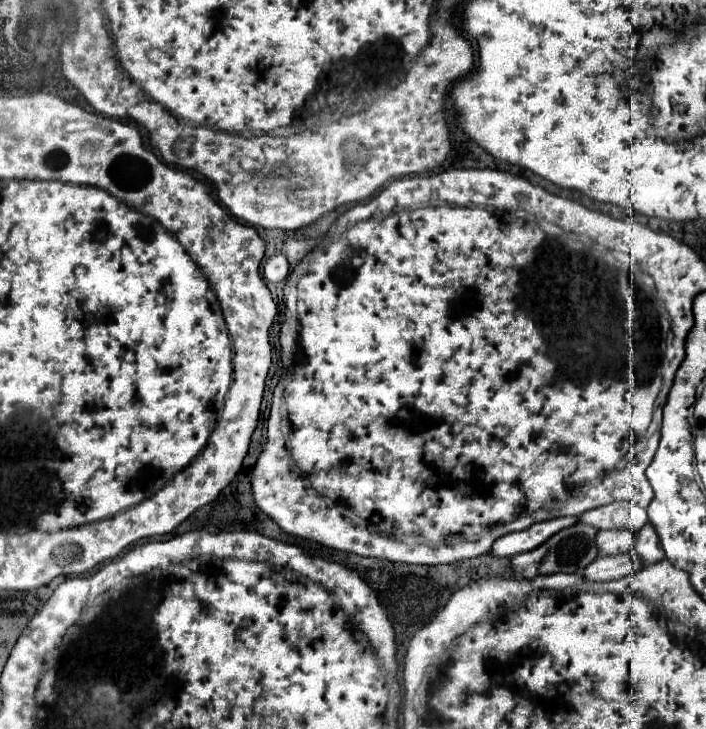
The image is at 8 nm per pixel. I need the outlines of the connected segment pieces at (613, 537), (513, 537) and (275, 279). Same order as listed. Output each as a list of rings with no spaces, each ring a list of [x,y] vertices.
[[[609,529],[597,533],[597,545],[601,555],[629,553],[635,547],[635,535],[627,529]]]
[[[557,517],[557,519],[549,519],[549,521],[541,521],[541,523],[533,523],[529,529],[519,531],[519,533],[509,533],[501,539],[495,541],[491,553],[497,557],[513,557],[517,553],[525,553],[525,551],[533,551],[537,549],[541,543],[545,543],[551,535],[555,535],[557,531],[575,525],[579,521],[579,517]]]
[[[275,255],[271,257],[265,267],[263,267],[263,275],[269,283],[279,283],[289,275],[289,263],[285,259],[285,255]]]

